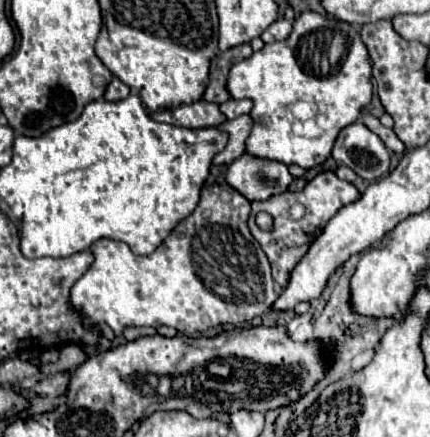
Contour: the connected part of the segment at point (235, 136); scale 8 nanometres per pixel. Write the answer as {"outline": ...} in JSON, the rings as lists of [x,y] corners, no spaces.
{"outline":[[[240,115],[232,121],[224,121],[220,125],[222,131],[228,133],[228,145],[224,151],[220,151],[212,163],[214,165],[230,165],[236,157],[244,155],[244,143],[252,131],[252,117],[250,115]]]}

